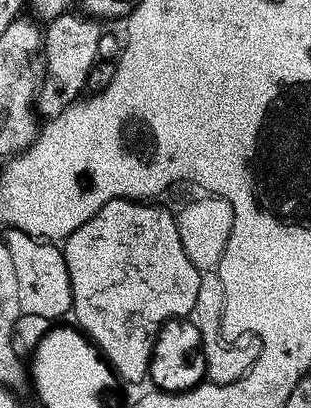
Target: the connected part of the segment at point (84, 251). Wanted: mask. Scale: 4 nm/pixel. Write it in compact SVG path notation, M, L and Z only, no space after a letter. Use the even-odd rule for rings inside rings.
M132 199L109 201L91 221L65 240L63 249L71 274L72 317L77 318L76 325L101 351L120 381L122 378L130 382L130 387L140 387L145 376L145 358L149 358L149 344L153 339L153 330L157 330L157 322L161 322L161 318L169 318L169 314L185 314L185 310L193 306L193 298L197 298L197 293L205 288L202 272L185 252L176 215L157 207L157 204ZM147 274L153 274L155 278L153 292L163 294L149 294Z

